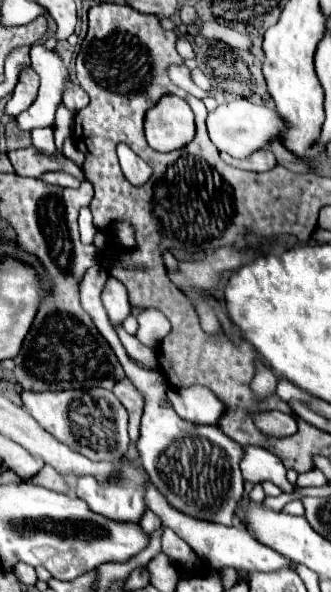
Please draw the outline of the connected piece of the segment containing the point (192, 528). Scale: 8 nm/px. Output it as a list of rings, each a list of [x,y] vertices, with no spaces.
[[[148,481],[146,483],[146,493],[144,493],[144,503],[150,511],[154,511],[164,527],[170,527],[176,531],[178,537],[182,537],[198,555],[200,559],[212,569],[220,571],[224,567],[232,567],[238,573],[254,573],[254,571],[282,571],[282,569],[292,569],[292,561],[278,555],[274,549],[258,543],[244,527],[236,525],[220,525],[220,523],[210,523],[204,519],[194,519],[190,515],[182,515],[180,511],[174,511],[170,503],[160,495],[160,491]]]

